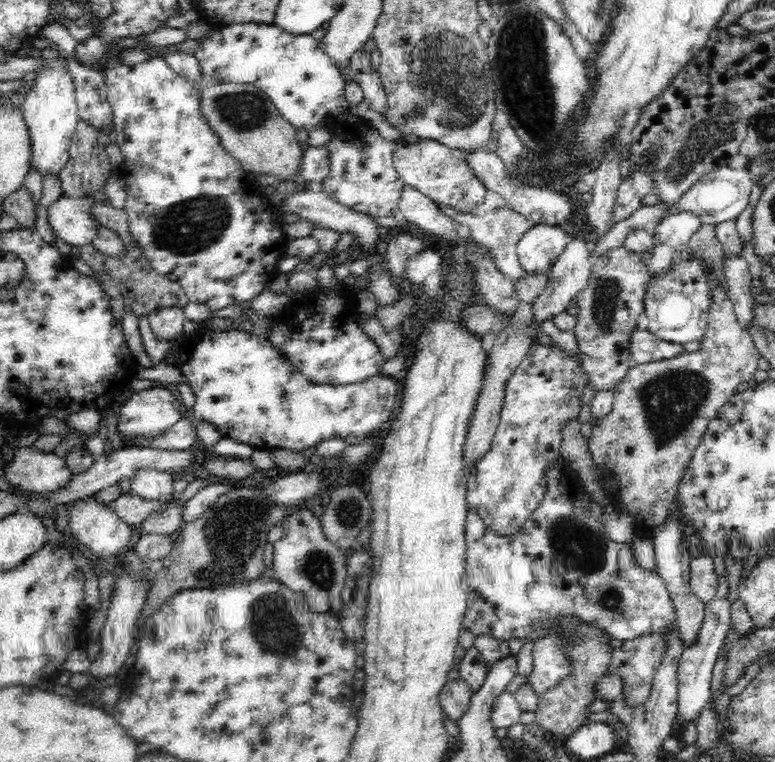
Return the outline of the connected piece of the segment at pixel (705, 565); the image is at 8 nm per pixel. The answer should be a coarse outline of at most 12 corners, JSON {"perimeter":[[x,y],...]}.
{"perimeter":[[712,557],[691,560],[691,591],[704,604],[721,581]]}

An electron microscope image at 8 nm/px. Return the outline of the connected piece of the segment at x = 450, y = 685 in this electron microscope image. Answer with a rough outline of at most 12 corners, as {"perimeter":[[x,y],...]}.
{"perimeter":[[461,678],[448,680],[439,694],[446,718],[462,718],[473,695]]}

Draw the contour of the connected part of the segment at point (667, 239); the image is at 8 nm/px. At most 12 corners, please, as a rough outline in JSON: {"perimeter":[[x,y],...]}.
{"perimeter":[[692,211],[668,213],[656,226],[657,237],[676,252],[702,223]]}

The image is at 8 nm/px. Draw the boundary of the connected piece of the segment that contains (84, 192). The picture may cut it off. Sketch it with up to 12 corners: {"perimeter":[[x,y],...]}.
{"perimeter":[[78,120],[67,166],[64,196],[92,198],[114,169],[99,132]]}

